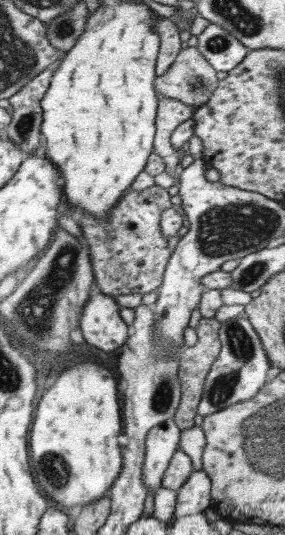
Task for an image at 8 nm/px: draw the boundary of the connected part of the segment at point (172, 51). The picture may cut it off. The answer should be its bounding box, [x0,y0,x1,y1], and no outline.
[154,16,181,76]

